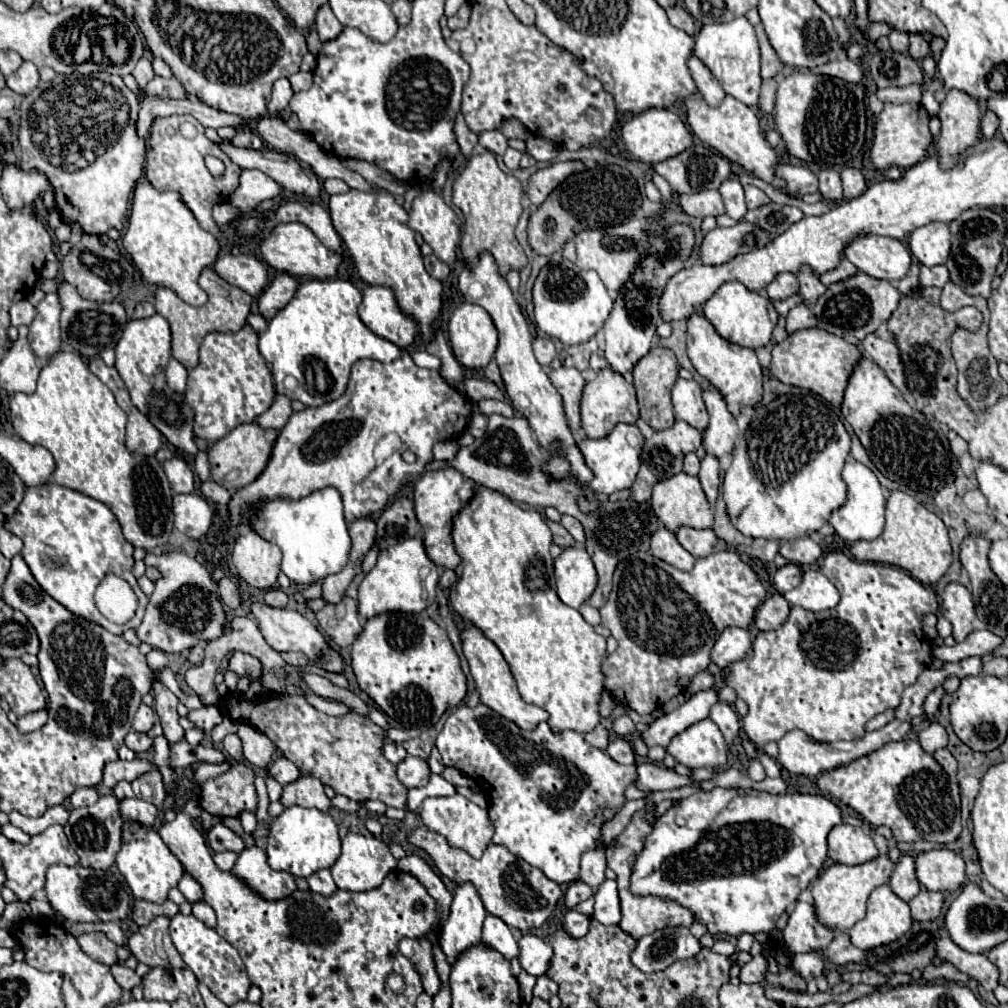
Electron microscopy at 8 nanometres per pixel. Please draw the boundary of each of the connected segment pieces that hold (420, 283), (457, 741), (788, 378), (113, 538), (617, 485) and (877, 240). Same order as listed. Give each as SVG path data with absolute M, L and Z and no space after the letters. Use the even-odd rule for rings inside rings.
M351 188L345 194L331 196L329 212L361 280L393 288L401 310L419 322L419 330L427 342L433 340L435 334L431 324L441 312L441 282L429 276L423 266L415 232L407 226L409 218L405 208L395 200L395 196L381 188L373 188L371 192Z
M463 704L449 714L437 736L437 748L445 766L461 770L465 776L473 778L483 792L487 792L487 798L491 800L489 816L495 822L493 842L509 848L513 854L539 868L549 880L557 884L575 882L579 878L579 858L585 850L607 850L617 846L617 840L601 840L601 828L625 806L627 800L623 792L635 782L637 766L615 762L605 750L587 744L583 734L553 734L547 722L539 722L539 726L529 732L499 716L485 704L477 704L475 708Z
M807 328L807 330L797 330L793 334L787 334L781 342L773 344L769 370L777 380L813 390L833 406L841 406L847 380L853 372L853 366L859 362L859 358L861 352L857 350L855 344L849 344L847 340L823 328Z
M57 484L27 488L23 502L5 522L5 528L23 540L21 556L39 586L75 616L95 622L113 634L123 634L125 630L135 630L139 626L149 598L141 592L137 578L133 576L133 546L125 540L115 514L103 502ZM107 572L127 580L137 594L137 612L123 626L117 626L101 616L93 600L93 592Z
M617 424L605 438L587 438L579 442L579 450L585 458L585 464L591 468L593 478L587 484L587 488L595 494L613 494L617 490L633 486L633 480L639 472L639 454L643 446L643 434L639 432L637 426L627 426L627 424Z
M873 234L853 238L845 246L843 256L861 272L889 282L901 280L911 264L911 254L899 240Z

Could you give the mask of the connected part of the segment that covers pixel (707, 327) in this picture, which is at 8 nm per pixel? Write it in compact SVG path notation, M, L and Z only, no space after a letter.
M695 310L691 318L687 318L687 354L695 370L725 396L731 414L737 414L741 406L757 406L761 402L763 370L755 352L721 338L713 324L701 314L701 310Z

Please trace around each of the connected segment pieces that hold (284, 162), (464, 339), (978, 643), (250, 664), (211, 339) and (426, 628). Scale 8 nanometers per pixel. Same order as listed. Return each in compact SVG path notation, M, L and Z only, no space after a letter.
M219 144L221 150L239 166L239 168L259 168L265 174L269 174L275 182L279 182L285 190L291 190L305 198L317 198L319 196L319 180L311 168L303 168L295 158L263 148L263 150L251 150L251 148L237 148L233 144Z
M463 302L451 314L449 342L459 364L485 368L497 350L497 330L491 316L479 304Z
M973 630L963 642L955 644L953 648L935 646L933 654L935 654L935 658L939 658L943 662L959 662L969 656L985 656L1001 644L1003 644L1003 640L997 634L993 634L989 630Z
M233 652L229 660L229 670L237 672L239 676L249 676L249 680L255 680L261 674L261 662L245 652Z
M245 324L239 332L211 332L199 352L199 364L189 370L185 402L193 408L193 436L215 444L241 422L255 422L275 398L273 374L257 348L257 332Z
M385 612L369 618L351 646L351 666L359 688L399 726L425 730L425 706L445 712L461 704L467 680L445 630L431 618Z

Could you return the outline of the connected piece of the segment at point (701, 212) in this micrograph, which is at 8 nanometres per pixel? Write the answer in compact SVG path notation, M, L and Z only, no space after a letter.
M701 190L695 194L679 194L681 208L689 216L719 216L725 214L725 206L721 194L717 190Z

